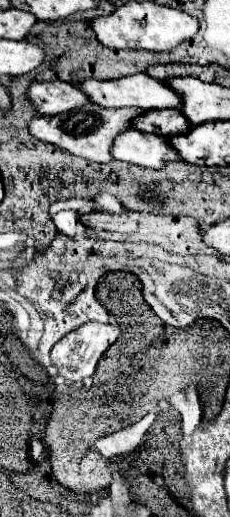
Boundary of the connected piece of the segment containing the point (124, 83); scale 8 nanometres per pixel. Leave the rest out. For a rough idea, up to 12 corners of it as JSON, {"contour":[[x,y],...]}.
{"contour":[[147,74],[83,80],[103,108],[181,108],[181,98]]}

